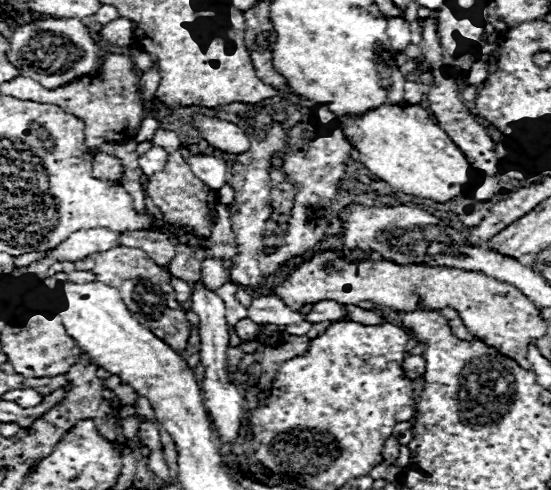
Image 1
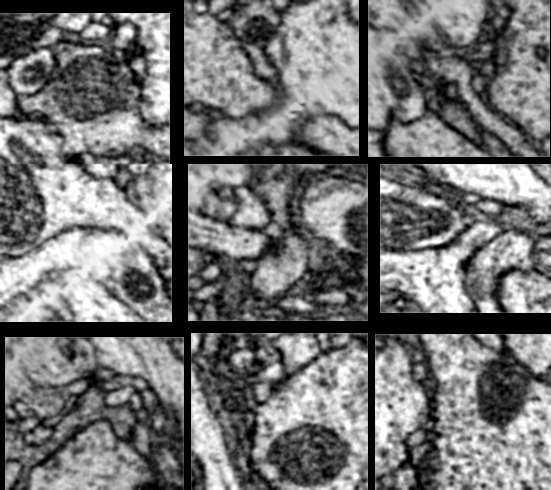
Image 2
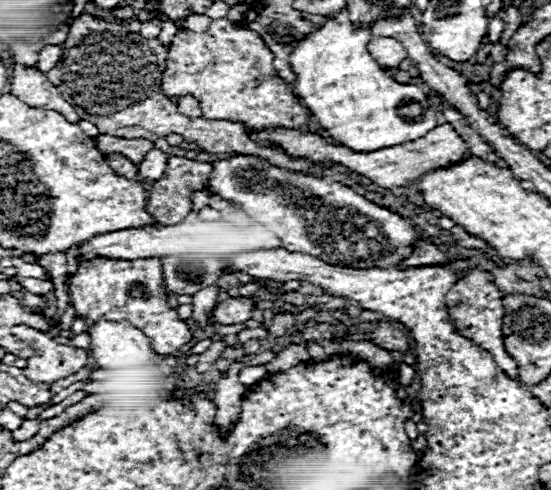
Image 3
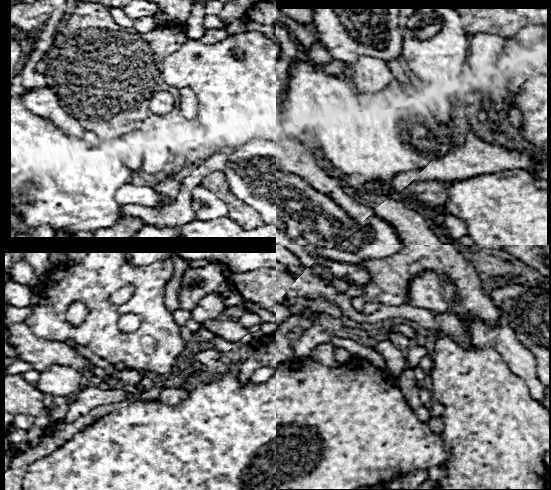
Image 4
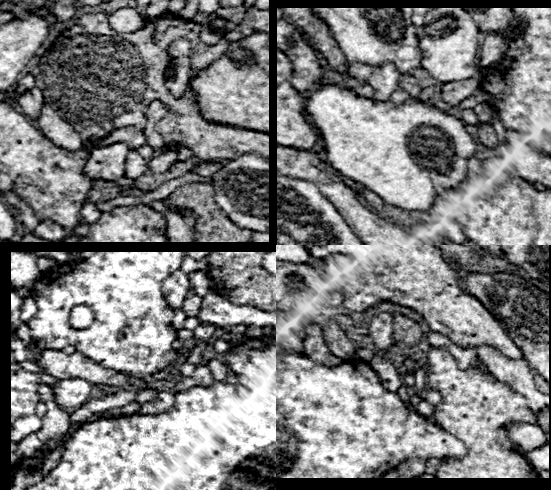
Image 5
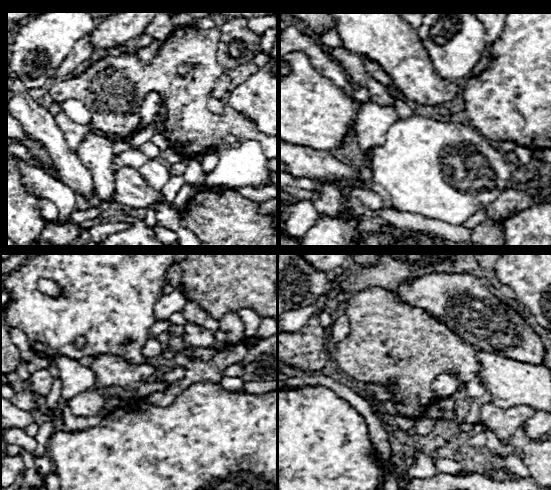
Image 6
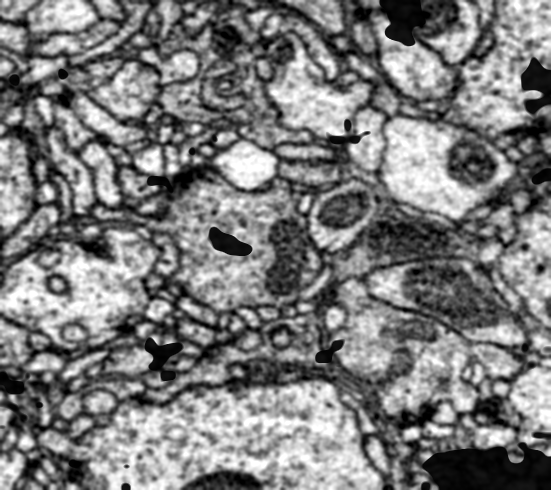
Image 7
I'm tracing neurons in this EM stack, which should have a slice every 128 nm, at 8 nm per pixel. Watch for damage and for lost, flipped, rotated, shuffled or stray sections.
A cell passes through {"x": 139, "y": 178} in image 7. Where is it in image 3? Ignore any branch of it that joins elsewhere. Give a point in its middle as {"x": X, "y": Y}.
{"x": 123, "y": 167}

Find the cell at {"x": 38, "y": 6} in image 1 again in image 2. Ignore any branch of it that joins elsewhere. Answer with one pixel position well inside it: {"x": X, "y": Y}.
{"x": 76, "y": 20}

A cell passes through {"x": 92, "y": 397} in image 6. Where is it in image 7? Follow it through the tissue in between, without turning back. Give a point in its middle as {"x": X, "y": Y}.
{"x": 100, "y": 403}

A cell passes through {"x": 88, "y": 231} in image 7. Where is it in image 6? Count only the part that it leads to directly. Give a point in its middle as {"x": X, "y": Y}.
{"x": 98, "y": 234}

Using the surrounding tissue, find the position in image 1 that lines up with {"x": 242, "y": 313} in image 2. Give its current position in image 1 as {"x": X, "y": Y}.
{"x": 234, "y": 323}

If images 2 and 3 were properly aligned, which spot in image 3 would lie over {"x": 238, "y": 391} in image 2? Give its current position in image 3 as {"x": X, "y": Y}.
{"x": 226, "y": 389}

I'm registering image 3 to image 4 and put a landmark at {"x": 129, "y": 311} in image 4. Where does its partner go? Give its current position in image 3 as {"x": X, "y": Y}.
{"x": 125, "y": 300}

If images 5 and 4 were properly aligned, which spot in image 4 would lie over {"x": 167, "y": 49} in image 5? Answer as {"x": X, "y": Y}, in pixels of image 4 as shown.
{"x": 176, "y": 46}

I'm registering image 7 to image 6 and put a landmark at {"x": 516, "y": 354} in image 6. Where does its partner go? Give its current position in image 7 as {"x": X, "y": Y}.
{"x": 513, "y": 344}

